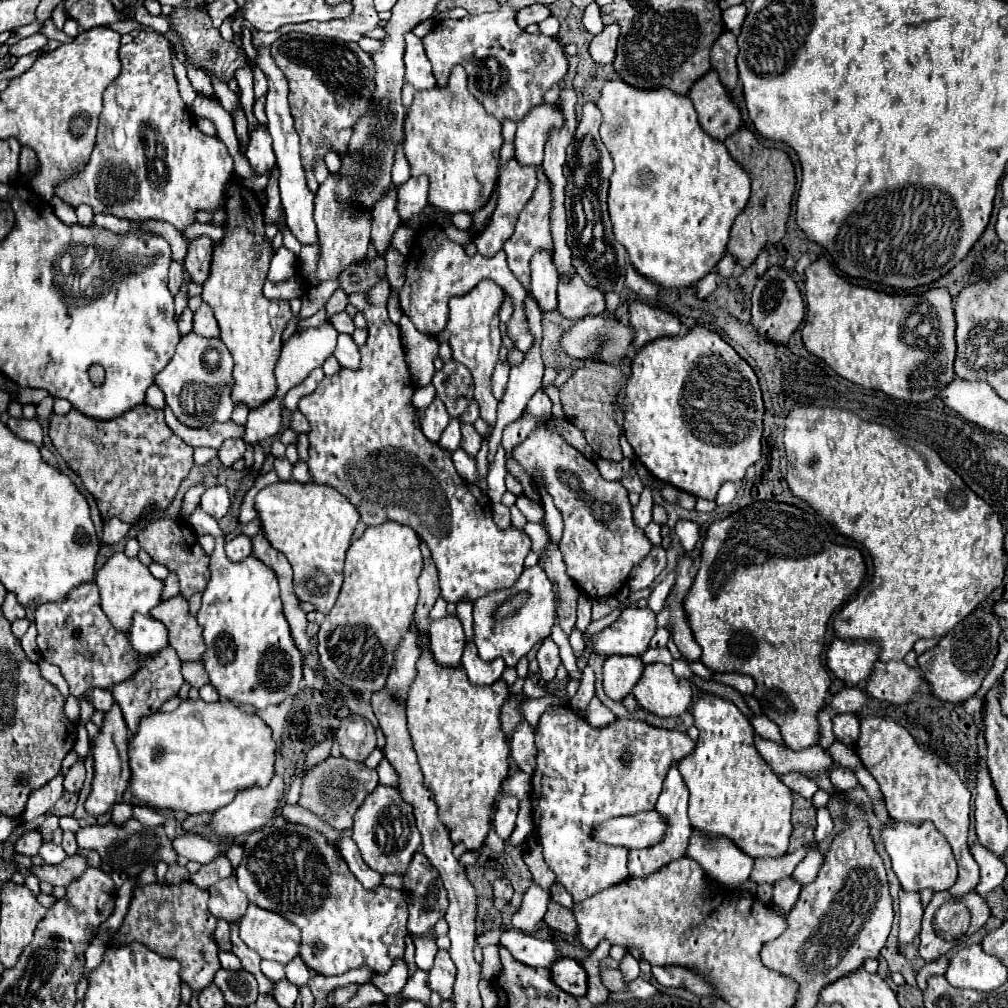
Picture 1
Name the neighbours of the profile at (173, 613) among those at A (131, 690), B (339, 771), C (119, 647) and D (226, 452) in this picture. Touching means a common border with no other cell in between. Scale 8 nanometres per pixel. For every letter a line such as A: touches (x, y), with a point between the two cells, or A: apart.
A: touches (176, 652)
B: apart
C: apart
D: apart

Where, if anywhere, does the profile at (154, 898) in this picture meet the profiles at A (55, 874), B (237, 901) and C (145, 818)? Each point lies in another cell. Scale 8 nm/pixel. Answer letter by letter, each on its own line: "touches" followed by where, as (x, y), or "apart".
A: apart
B: touches (208, 908)
C: apart

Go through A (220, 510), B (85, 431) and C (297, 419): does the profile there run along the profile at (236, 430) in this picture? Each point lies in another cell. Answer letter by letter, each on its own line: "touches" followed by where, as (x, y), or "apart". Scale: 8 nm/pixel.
A: apart
B: touches (174, 431)
C: apart

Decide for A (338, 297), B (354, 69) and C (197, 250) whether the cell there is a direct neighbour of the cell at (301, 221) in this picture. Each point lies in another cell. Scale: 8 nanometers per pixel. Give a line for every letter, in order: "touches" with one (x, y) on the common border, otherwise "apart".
A: apart
B: touches (288, 105)
C: apart

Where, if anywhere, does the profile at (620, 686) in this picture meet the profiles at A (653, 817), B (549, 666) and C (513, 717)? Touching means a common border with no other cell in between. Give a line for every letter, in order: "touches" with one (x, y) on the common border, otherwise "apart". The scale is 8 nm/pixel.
A: apart
B: apart
C: apart

